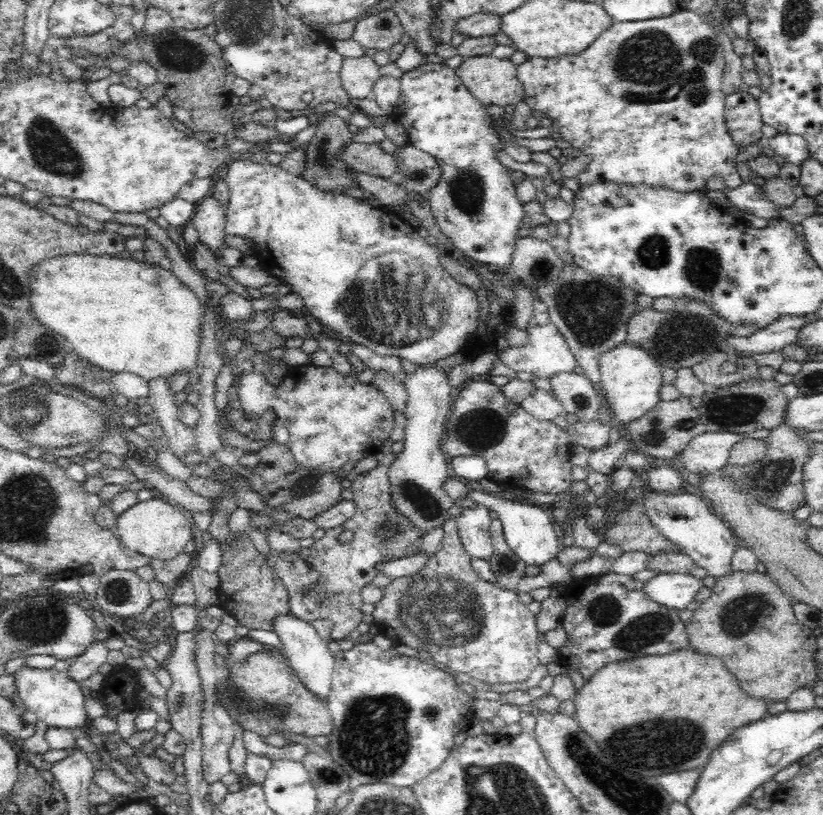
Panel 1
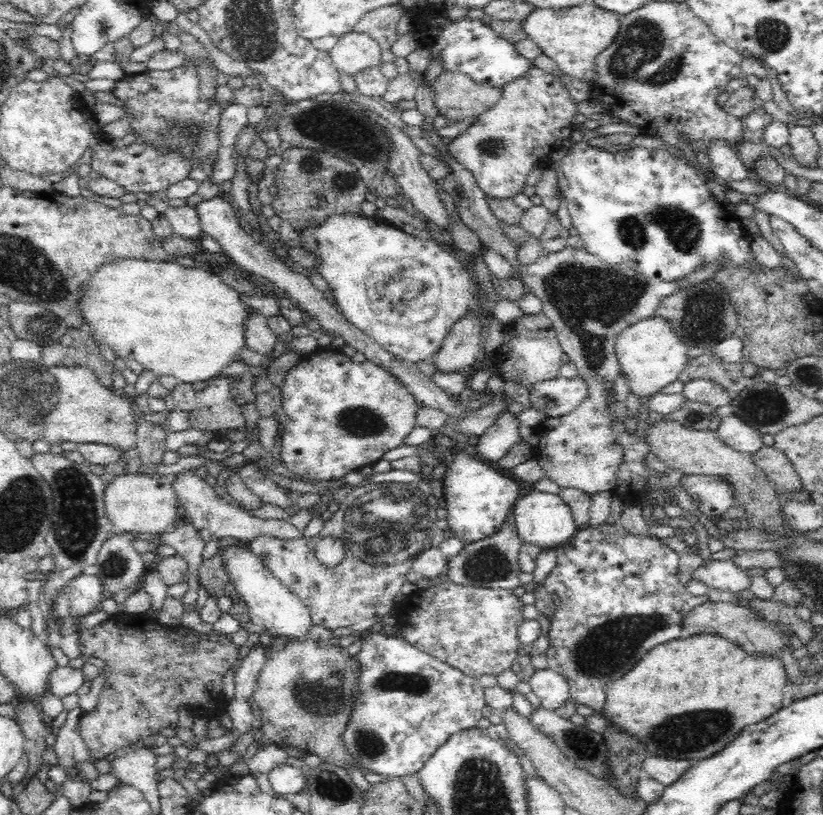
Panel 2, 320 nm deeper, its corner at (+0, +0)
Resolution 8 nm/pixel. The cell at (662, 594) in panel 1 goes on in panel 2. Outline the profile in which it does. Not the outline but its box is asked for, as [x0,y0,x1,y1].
[692,559,752,594]

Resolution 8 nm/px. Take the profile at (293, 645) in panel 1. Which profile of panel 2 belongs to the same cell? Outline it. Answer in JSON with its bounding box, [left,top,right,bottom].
[221,545,313,639]

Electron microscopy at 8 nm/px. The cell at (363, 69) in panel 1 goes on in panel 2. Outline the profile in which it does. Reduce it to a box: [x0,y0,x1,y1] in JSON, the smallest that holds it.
[329,31,382,77]

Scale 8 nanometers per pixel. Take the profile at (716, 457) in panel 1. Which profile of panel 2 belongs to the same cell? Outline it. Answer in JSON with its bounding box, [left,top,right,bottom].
[715,413,764,454]

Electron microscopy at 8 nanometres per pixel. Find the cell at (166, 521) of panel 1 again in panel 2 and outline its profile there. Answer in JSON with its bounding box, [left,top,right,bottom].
[105,470,180,535]

